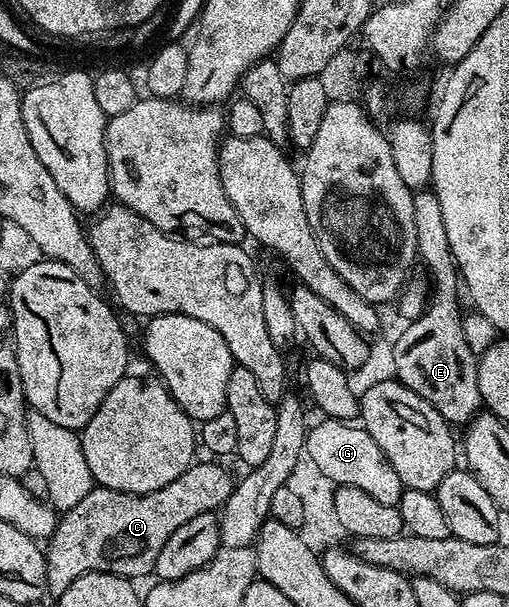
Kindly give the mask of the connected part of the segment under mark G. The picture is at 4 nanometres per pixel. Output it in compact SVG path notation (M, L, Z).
M320 419L317 425L315 422L308 431L306 457L333 486L358 487L358 491L374 495L378 503L399 506L405 491L402 479L398 479L394 467L390 467L390 459L382 455L378 443L374 443L359 424L331 419Z

